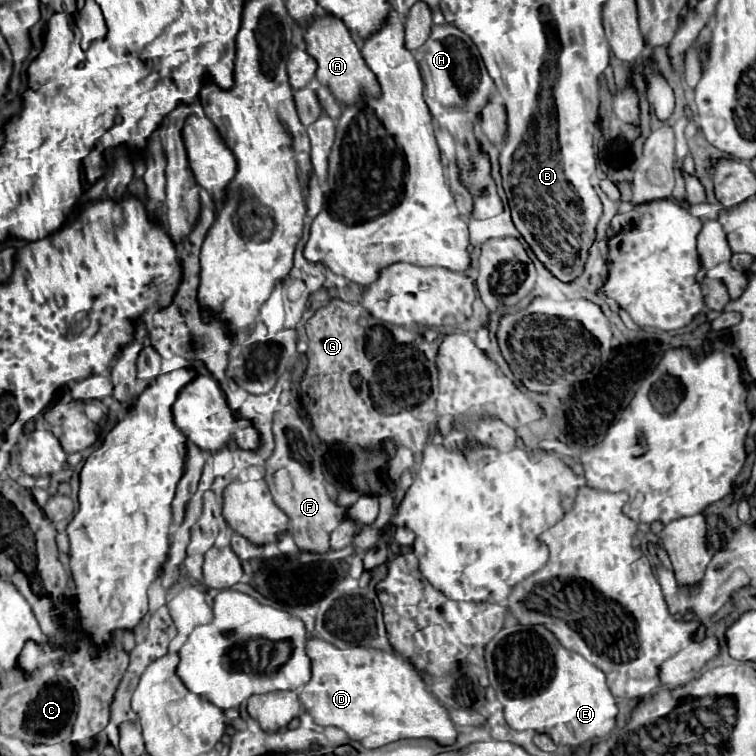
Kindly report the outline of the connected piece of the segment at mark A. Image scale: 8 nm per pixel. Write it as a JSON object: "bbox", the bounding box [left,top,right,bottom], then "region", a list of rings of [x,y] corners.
{"bbox":[305,15,379,105],"region":[[[333,15],[315,17],[305,31],[305,45],[307,45],[307,53],[317,61],[317,73],[315,73],[317,81],[329,87],[343,105],[351,105],[361,95],[361,89],[365,89],[365,93],[369,95],[375,97],[379,95],[379,85],[375,81],[375,75],[365,65],[357,43],[353,41],[349,29],[341,19],[335,19]]]}

